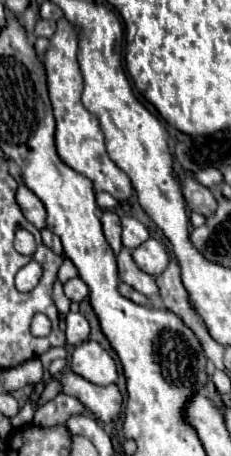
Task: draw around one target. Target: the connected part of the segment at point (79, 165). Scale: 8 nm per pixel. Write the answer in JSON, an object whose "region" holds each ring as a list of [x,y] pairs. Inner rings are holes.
{"region":[[[60,19],[58,27],[50,39],[50,47],[44,55],[44,67],[48,71],[48,93],[50,93],[54,119],[56,119],[56,137],[54,137],[56,151],[68,167],[72,167],[80,175],[88,177],[94,183],[96,191],[106,191],[116,201],[126,201],[132,193],[130,177],[108,157],[100,123],[98,123],[96,115],[86,111],[80,101],[84,84],[78,61],[76,61],[76,51],[78,51],[76,29],[66,19]]]}

